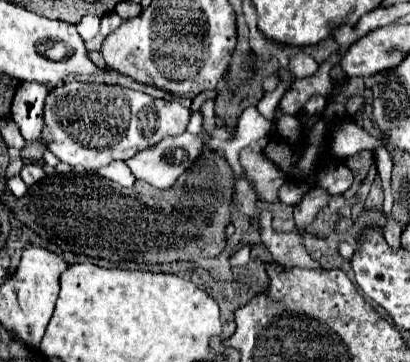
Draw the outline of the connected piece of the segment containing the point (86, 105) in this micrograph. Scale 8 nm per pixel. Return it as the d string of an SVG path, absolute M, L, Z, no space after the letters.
M65 82L45 100L43 142L61 160L83 170L97 170L113 160L125 160L157 144L161 138L187 130L191 110L179 102L157 100L149 94L109 84Z

